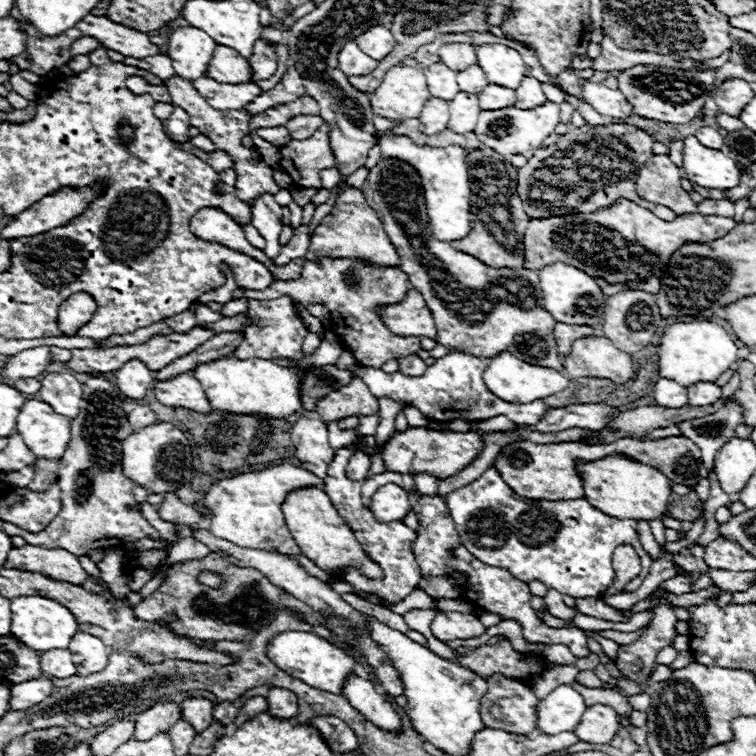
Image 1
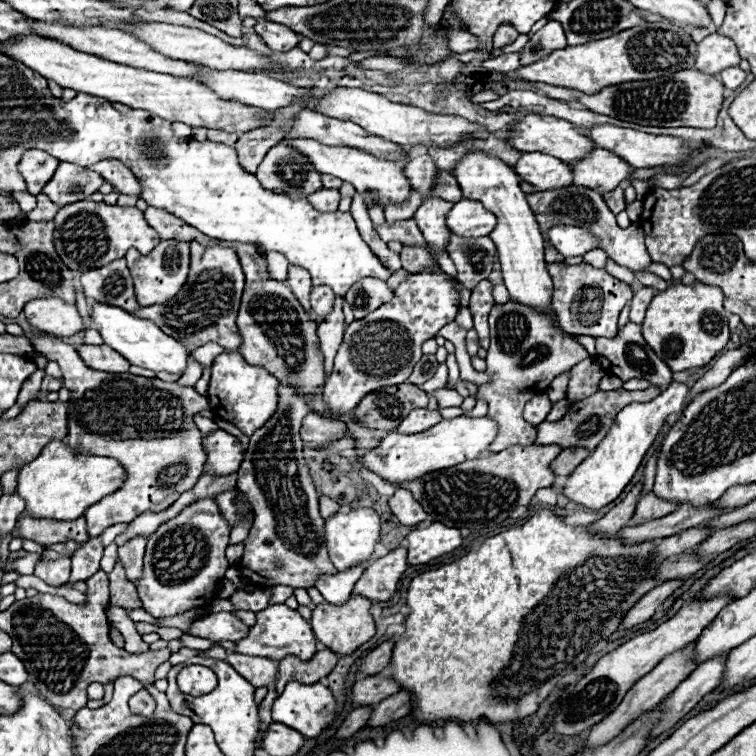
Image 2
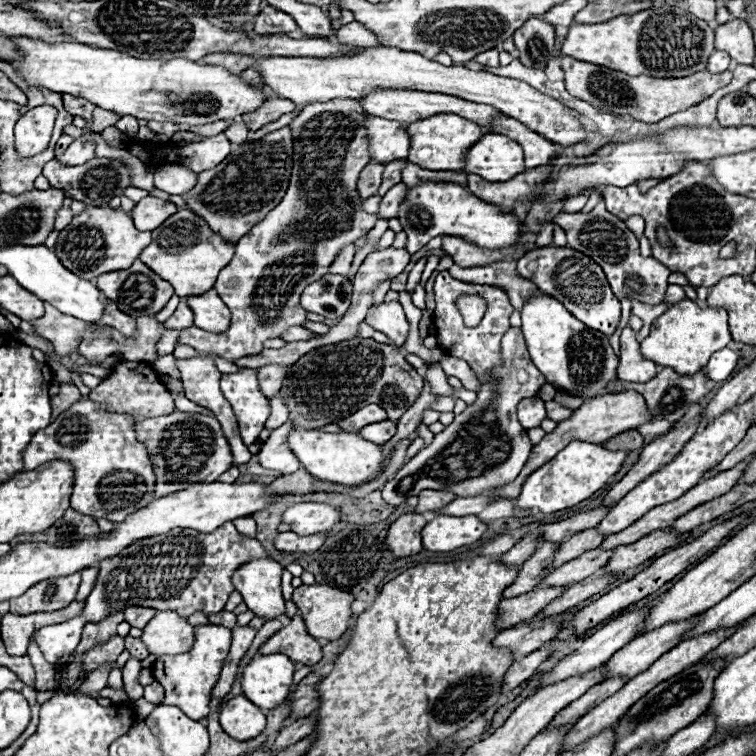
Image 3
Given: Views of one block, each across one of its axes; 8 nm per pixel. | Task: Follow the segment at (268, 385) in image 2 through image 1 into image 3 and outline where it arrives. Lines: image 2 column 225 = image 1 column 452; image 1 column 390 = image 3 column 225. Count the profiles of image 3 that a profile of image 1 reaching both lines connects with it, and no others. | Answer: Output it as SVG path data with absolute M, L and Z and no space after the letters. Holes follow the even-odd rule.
M244 368L234 374L222 374L220 388L230 402L236 420L240 424L240 436L246 446L254 444L264 430L264 422L270 416L270 400L260 392L256 378L258 370Z

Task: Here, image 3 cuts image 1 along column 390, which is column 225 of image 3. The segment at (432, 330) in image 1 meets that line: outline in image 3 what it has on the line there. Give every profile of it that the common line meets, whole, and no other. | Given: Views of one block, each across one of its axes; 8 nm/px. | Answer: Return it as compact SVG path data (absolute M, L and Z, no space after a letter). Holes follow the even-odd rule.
M214 288L200 296L190 296L188 306L194 310L194 326L202 330L222 334L230 326L230 310Z

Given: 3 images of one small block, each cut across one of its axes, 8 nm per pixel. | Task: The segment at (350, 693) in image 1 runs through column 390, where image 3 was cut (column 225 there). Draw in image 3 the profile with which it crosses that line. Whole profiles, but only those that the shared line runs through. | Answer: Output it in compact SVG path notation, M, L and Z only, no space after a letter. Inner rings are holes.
M236 696L220 708L220 724L226 734L232 734L232 738L240 738L240 742L244 742L264 732L266 716L248 698Z

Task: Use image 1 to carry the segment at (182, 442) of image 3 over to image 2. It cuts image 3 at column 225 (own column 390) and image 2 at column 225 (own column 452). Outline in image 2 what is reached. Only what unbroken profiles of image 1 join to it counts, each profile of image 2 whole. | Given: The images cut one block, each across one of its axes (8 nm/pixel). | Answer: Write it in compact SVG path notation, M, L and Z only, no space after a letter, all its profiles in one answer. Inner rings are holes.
M218 430L210 436L204 438L204 448L208 454L206 460L206 472L218 474L218 476L226 476L238 470L242 458L244 458L244 448L238 442L238 438L234 438L232 434Z

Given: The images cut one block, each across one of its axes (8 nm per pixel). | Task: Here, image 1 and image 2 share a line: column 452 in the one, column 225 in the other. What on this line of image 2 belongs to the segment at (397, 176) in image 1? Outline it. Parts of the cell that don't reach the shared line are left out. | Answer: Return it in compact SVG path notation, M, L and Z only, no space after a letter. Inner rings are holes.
M190 242L190 274L180 292L164 304L152 304L136 310L134 314L138 318L152 320L168 336L176 338L184 346L204 346L208 342L216 342L228 352L234 352L242 344L236 326L242 290L244 274L232 248L202 246L198 242Z

